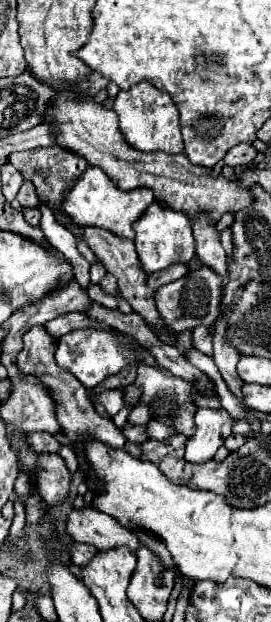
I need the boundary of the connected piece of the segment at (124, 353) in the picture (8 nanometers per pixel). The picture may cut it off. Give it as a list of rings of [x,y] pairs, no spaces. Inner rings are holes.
[[[79,328],[73,332],[67,332],[57,340],[55,350],[55,362],[59,368],[71,372],[85,388],[95,388],[109,376],[119,374],[123,368],[141,364],[143,354],[149,354],[149,350],[137,342],[133,336],[117,330],[101,330],[101,328]]]

